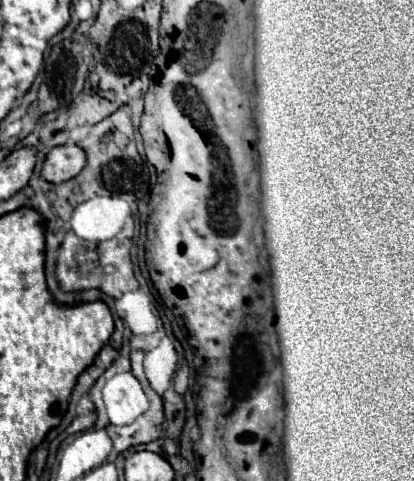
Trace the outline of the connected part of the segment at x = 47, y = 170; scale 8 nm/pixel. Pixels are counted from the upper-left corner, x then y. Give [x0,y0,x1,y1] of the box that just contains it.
[41,146,85,184]

